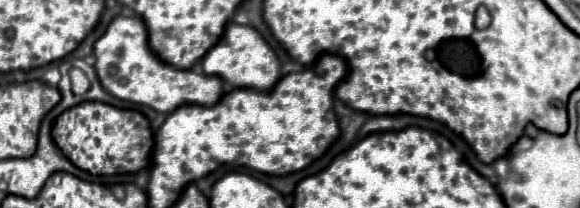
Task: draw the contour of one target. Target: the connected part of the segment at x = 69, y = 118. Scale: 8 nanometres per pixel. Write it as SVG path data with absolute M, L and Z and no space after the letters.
M81 102L65 110L55 118L51 136L77 168L95 176L137 172L149 164L153 148L153 132L141 112L115 108L105 102Z

